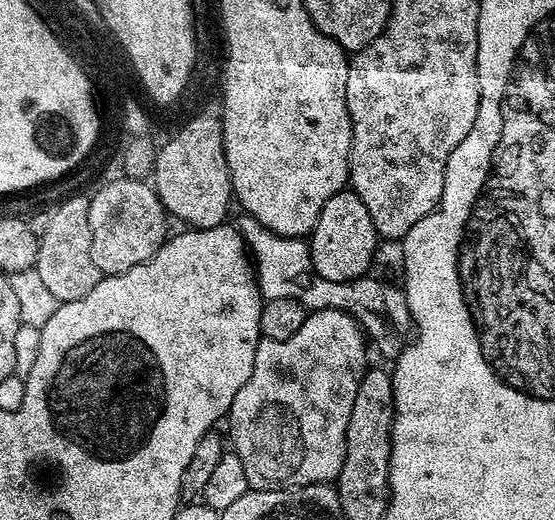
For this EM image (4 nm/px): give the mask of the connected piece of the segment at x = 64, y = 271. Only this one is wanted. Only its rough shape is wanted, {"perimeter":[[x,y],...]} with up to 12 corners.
{"perimeter":[[90,197],[49,210],[36,268],[59,303],[104,276],[92,263]]}

